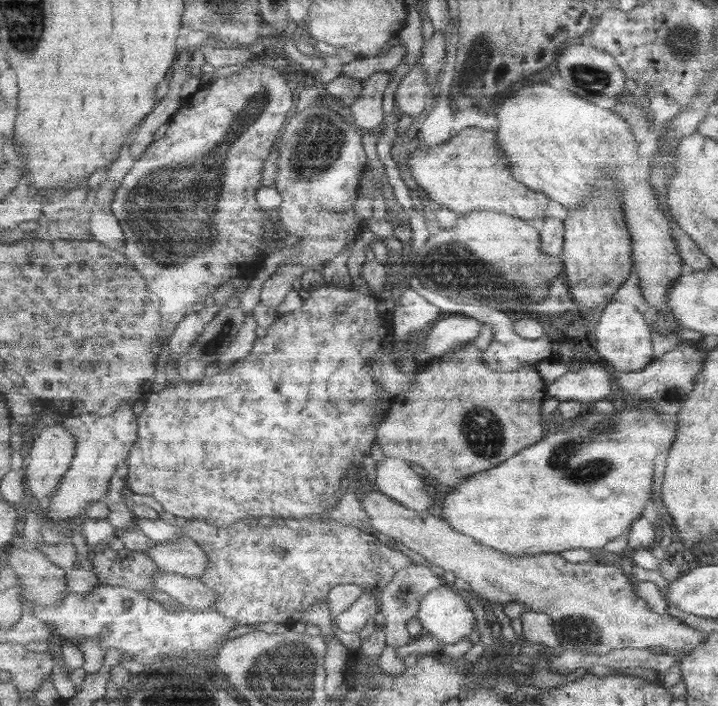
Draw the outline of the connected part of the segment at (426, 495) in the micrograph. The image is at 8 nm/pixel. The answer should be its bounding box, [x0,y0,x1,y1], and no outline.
[377,457,436,512]

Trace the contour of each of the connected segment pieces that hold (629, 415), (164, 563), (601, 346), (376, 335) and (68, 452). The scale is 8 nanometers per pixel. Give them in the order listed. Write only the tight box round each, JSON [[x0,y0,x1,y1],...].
[[442,401,676,556],[150,535,211,579],[594,302,654,372],[127,284,398,528],[26,422,77,507]]

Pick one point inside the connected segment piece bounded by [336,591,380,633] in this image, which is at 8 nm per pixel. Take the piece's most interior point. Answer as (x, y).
(354, 620)

